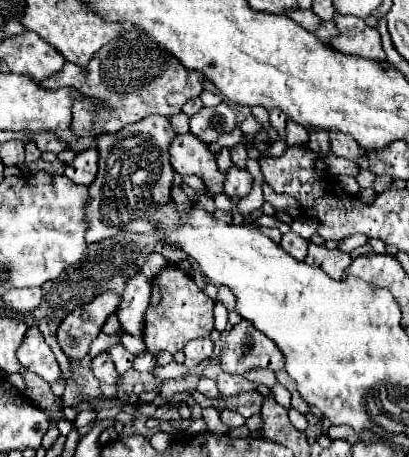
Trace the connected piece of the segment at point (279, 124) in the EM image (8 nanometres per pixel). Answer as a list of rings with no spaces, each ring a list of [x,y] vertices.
[[[269,113],[269,119],[271,119],[271,127],[277,131],[277,135],[281,139],[285,139],[287,137],[287,129],[285,129],[287,117],[283,113]]]

